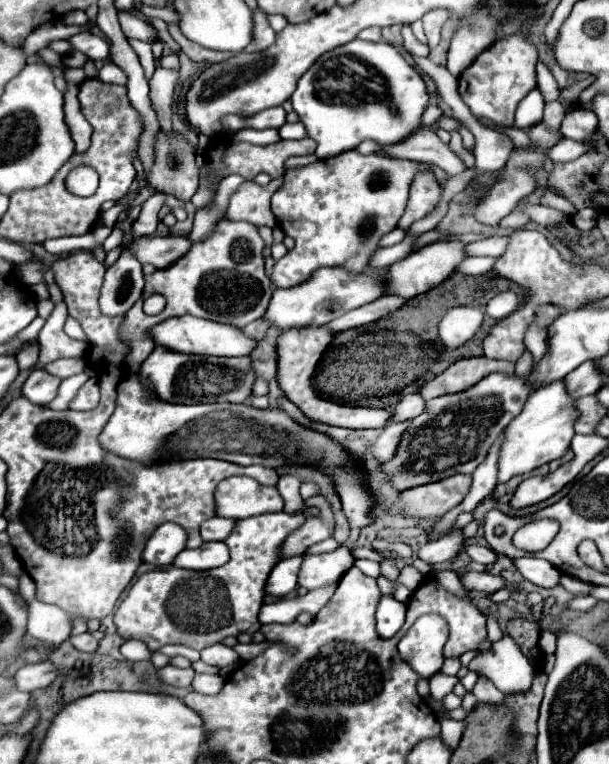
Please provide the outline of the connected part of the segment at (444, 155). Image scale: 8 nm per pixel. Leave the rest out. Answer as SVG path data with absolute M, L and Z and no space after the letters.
M421 124L421 128L417 128L417 132L413 132L413 136L401 140L401 144L385 146L385 144L377 144L375 140L365 140L357 146L357 150L361 154L385 152L395 158L407 158L407 160L435 164L451 176L457 176L463 170L467 170L465 164L459 160L459 156L453 154L451 148L439 140L439 136L433 132L433 128L425 126L425 124Z

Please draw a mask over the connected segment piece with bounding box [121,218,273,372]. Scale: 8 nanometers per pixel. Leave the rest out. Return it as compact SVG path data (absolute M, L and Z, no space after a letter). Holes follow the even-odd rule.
M221 218L215 230L205 240L195 242L185 256L167 268L157 268L153 274L147 274L143 296L125 314L125 322L121 326L121 334L125 334L127 342L131 344L127 358L129 372L139 372L143 360L147 360L147 356L153 352L155 344L149 340L149 328L161 320L191 314L243 328L261 318L273 294L271 280L265 276L263 268L263 248L265 244L257 232L257 226ZM151 294L163 294L167 298L165 310L157 316L147 316L143 312L143 300Z

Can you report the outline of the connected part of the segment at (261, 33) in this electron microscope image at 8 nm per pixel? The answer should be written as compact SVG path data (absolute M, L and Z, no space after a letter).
M255 10L253 12L253 20L255 20L255 28L253 28L253 42L245 48L245 52L259 52L265 50L267 46L271 46L275 42L275 30L269 26L265 12L263 10Z

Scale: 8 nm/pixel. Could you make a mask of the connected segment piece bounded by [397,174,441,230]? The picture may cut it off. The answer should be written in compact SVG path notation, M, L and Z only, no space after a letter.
M417 174L411 183L405 214L397 222L397 228L407 230L415 220L425 218L437 208L441 200L441 186L433 174Z

